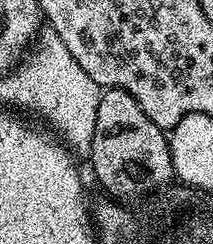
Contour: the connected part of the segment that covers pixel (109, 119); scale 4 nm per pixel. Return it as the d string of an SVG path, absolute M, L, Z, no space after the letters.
M120 88L100 91L97 102L97 126L91 139L91 168L108 197L119 202L131 202L138 196L146 197L173 180L168 133L137 106L137 98Z

